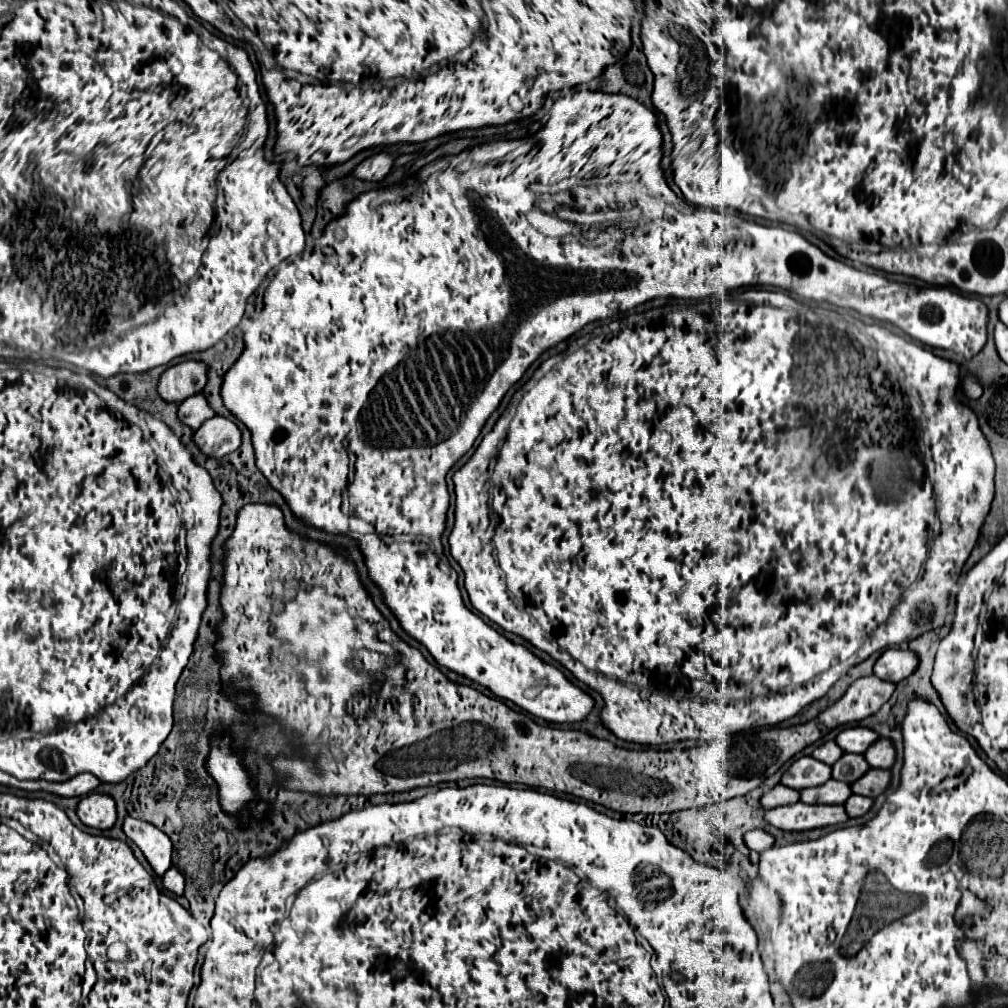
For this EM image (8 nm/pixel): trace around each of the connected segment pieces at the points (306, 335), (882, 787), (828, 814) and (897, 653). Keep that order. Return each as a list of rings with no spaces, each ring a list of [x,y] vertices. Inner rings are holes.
[[[575,92],[571,96],[561,96],[555,100],[553,112],[545,124],[545,128],[539,130],[539,136],[531,136],[525,140],[511,140],[511,142],[493,142],[475,146],[471,150],[465,150],[457,156],[445,156],[437,162],[429,164],[421,172],[417,172],[413,178],[409,178],[401,186],[391,186],[385,190],[371,190],[355,198],[347,212],[341,218],[335,218],[327,224],[323,236],[313,248],[313,254],[307,258],[293,258],[287,264],[281,264],[275,278],[269,282],[269,288],[265,292],[265,306],[259,318],[255,318],[247,332],[245,332],[245,352],[241,358],[231,366],[231,370],[223,378],[221,396],[225,406],[251,430],[253,436],[253,448],[257,458],[257,468],[263,472],[263,476],[269,480],[269,484],[287,500],[291,512],[307,526],[319,528],[329,534],[349,534],[349,518],[355,514],[361,520],[369,522],[375,532],[365,536],[351,536],[359,544],[359,550],[363,554],[363,560],[367,564],[369,578],[377,584],[381,590],[383,602],[389,606],[393,616],[399,620],[401,628],[419,644],[423,644],[429,654],[435,658],[439,666],[445,666],[447,670],[453,670],[475,684],[485,686],[491,690],[497,698],[511,700],[519,708],[527,710],[529,714],[553,722],[553,724],[571,724],[583,720],[591,708],[593,698],[579,690],[575,684],[571,684],[565,674],[539,660],[535,654],[531,654],[525,646],[509,642],[505,636],[501,636],[497,630],[487,626],[477,614],[473,614],[461,598],[461,592],[457,588],[457,574],[453,568],[445,572],[445,558],[441,548],[441,534],[445,530],[447,520],[447,508],[449,508],[449,492],[445,476],[451,470],[451,466],[473,446],[475,438],[479,436],[483,424],[487,418],[495,412],[495,408],[501,404],[505,392],[521,380],[525,370],[551,346],[559,344],[561,340],[569,338],[577,330],[581,330],[585,324],[595,320],[605,320],[617,312],[631,310],[647,300],[661,298],[661,296],[673,296],[685,300],[702,300],[707,297],[720,295],[720,300],[726,299],[727,290],[743,288],[743,286],[777,286],[789,292],[795,292],[803,298],[817,300],[817,302],[831,302],[841,308],[851,308],[861,312],[863,316],[871,316],[875,320],[885,320],[895,326],[899,326],[903,332],[913,336],[915,340],[931,346],[931,348],[943,348],[963,354],[965,358],[971,358],[979,354],[981,348],[987,342],[987,324],[989,324],[989,310],[981,300],[965,298],[957,292],[951,292],[949,288],[919,288],[911,284],[899,284],[889,282],[877,272],[865,272],[857,270],[849,264],[843,264],[827,254],[823,254],[817,246],[807,242],[799,232],[787,230],[781,226],[763,226],[755,224],[755,221],[743,219],[738,214],[719,214],[715,210],[705,210],[687,204],[685,200],[677,198],[677,194],[667,186],[660,164],[661,132],[657,128],[657,116],[653,110],[645,108],[637,100],[623,96],[623,94],[603,94],[603,92]],[[637,168],[637,206],[641,208],[641,216],[635,224],[623,220],[613,224],[613,230],[607,226],[589,226],[583,228],[577,236],[563,236],[552,238],[543,236],[539,230],[535,230],[525,214],[533,210],[533,204],[541,198],[551,196],[551,188],[559,184],[563,178],[593,178],[593,176],[607,176],[617,172],[633,172]],[[483,642],[489,644],[489,648],[483,648]]]
[[[871,768],[861,780],[851,784],[851,790],[853,790],[853,794],[877,798],[887,790],[889,782],[891,782],[891,772],[889,770],[873,770]]]
[[[791,804],[791,806],[779,806],[773,810],[767,810],[765,822],[791,832],[803,832],[833,824],[847,822],[849,816],[845,812],[845,806],[823,806],[823,804]]]
[[[889,648],[881,654],[881,658],[875,664],[875,676],[889,682],[901,682],[907,676],[911,676],[917,670],[919,656],[911,650],[897,650]]]

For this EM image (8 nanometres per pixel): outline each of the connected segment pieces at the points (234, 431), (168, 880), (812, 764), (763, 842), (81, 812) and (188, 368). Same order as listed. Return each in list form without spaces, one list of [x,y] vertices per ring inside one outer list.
[[[213,416],[209,418],[193,436],[199,450],[213,458],[223,458],[229,452],[235,452],[241,446],[241,430],[235,422]]]
[[[169,868],[169,870],[163,874],[163,886],[165,886],[169,892],[181,896],[181,894],[183,894],[183,888],[185,888],[185,880],[183,880],[183,876],[181,876],[181,872],[179,872],[177,868]]]
[[[805,756],[795,760],[789,770],[783,774],[781,784],[795,788],[795,790],[805,790],[805,788],[813,788],[819,784],[825,784],[831,778],[831,766]]]
[[[757,828],[757,830],[749,830],[745,834],[745,844],[755,852],[765,852],[765,850],[775,846],[775,838],[769,832]]]
[[[89,794],[79,802],[77,816],[89,828],[109,830],[117,822],[117,806],[107,794]]]
[[[187,360],[167,368],[159,380],[159,396],[167,402],[181,404],[185,398],[205,388],[207,370],[209,366],[197,360]]]

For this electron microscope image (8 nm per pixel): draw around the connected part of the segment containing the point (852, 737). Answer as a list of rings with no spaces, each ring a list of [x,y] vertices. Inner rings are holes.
[[[857,726],[857,728],[845,728],[839,732],[839,736],[835,738],[837,744],[845,750],[845,752],[853,752],[853,754],[863,754],[875,740],[879,740],[877,732]]]

